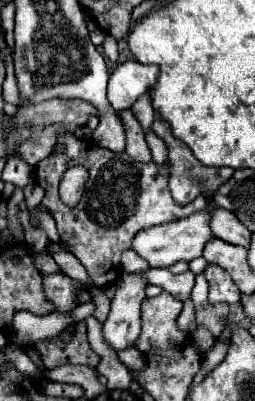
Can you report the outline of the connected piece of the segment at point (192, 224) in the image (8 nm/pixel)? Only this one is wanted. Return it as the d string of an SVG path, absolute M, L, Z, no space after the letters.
M211 207L197 211L189 217L183 217L183 219L171 221L171 223L163 223L163 227L151 227L147 231L139 231L139 235L133 239L133 249L145 261L149 261L149 267L169 267L177 261L191 261L203 253L203 247L211 239L215 239L213 231L209 227L209 219L211 219Z

